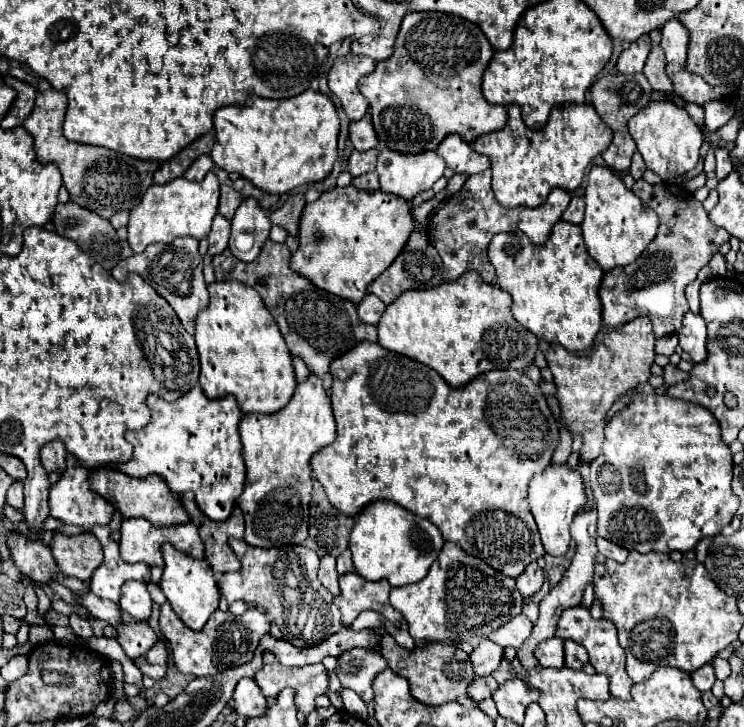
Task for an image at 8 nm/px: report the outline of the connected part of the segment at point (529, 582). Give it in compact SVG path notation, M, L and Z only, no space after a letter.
M533 561L527 565L527 569L517 577L517 589L523 597L531 597L533 593L537 593L543 585L543 571L539 569L539 565Z

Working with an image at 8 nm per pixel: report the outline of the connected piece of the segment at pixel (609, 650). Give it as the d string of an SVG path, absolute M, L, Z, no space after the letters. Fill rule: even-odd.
M577 605L577 607L571 607L561 613L559 625L557 625L557 637L559 639L573 639L573 641L581 643L587 649L589 663L595 667L595 671L603 673L611 679L611 695L619 697L619 699L629 699L629 689L631 689L633 681L625 669L625 651L617 641L615 623L611 623L609 619L593 619L589 609L585 609L583 605Z

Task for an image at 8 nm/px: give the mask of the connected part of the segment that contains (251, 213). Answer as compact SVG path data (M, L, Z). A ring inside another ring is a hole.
M253 197L245 199L245 201L241 203L239 211L235 213L235 217L231 219L231 239L229 239L229 249L231 249L231 253L233 253L237 259L245 261L245 263L255 261L257 255L259 255L259 251L261 251L261 247L263 247L263 243L269 239L269 229L271 229L271 223L269 223L269 219L267 219L265 215L261 215L261 209L259 209L257 199L253 199ZM241 231L253 233L253 237L255 237L255 245L253 245L253 249L247 251L247 253L239 253L237 247L235 247L235 243L233 243L235 233L241 233Z

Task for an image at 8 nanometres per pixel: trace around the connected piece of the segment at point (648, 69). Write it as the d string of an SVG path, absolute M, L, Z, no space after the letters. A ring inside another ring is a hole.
M660 29L653 30L650 33L650 39L652 48L643 73L645 73L645 77L649 79L649 83L651 83L653 89L665 91L665 93L669 93L669 95L675 95L675 91L673 91L673 87L671 87L671 81L669 81L667 75L665 75L665 54L659 45L661 41Z

